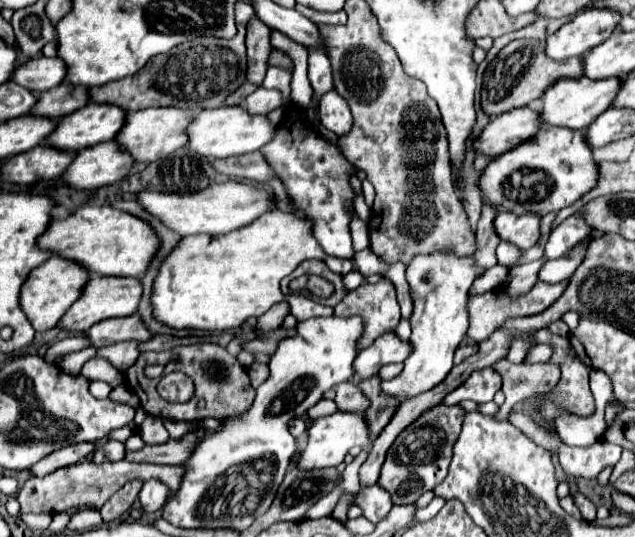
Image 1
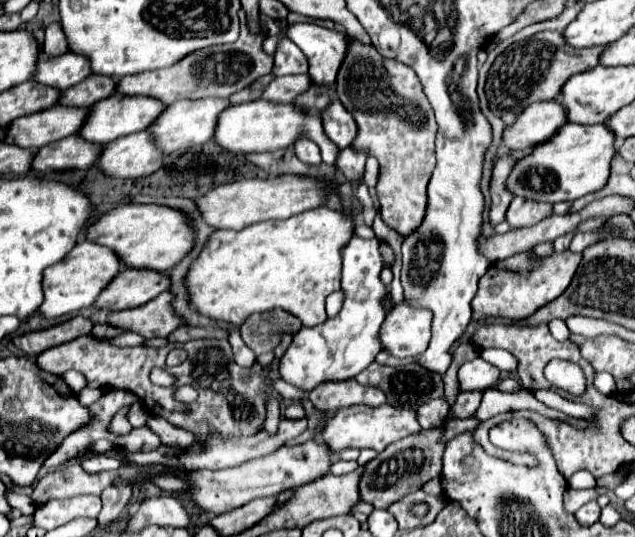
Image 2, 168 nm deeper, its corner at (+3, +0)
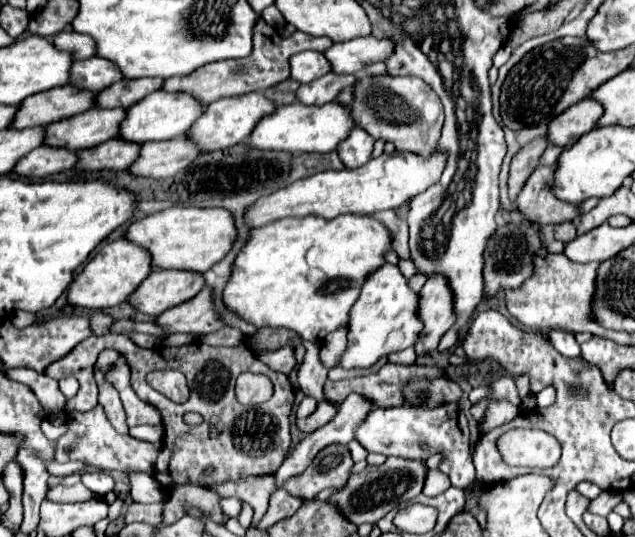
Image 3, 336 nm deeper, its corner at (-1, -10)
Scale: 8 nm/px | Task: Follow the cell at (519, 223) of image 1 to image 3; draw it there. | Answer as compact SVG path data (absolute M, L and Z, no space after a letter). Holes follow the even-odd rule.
M538 166L516 200L520 214L536 226L556 226L572 222L578 216L578 206L568 206L566 202L552 198L552 192L548 190L552 184L552 170L554 166Z

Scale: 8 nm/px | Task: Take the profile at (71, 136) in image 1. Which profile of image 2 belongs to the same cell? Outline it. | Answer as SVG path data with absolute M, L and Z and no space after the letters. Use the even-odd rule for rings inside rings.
M116 92L110 98L104 98L92 106L88 122L82 126L80 134L88 142L108 144L120 136L128 136L128 134L150 128L158 120L158 116L164 112L164 108L166 106L160 104L160 100L150 100L148 96L146 98L144 96L118 96L118 92Z

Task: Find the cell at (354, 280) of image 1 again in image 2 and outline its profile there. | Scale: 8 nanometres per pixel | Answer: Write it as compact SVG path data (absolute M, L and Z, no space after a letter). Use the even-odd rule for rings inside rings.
M334 292L334 294L328 296L328 300L326 300L326 314L328 314L328 318L332 318L332 316L336 316L340 312L342 302L344 302L344 294L342 292Z

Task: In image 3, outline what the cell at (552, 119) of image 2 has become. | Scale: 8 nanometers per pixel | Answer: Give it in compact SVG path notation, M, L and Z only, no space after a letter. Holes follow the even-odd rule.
M584 98L582 102L570 106L568 110L564 110L564 114L556 116L548 124L548 132L546 132L548 142L562 148L570 146L572 142L576 142L576 138L580 138L580 134L586 134L588 130L596 128L596 118L602 112L604 110L598 102Z

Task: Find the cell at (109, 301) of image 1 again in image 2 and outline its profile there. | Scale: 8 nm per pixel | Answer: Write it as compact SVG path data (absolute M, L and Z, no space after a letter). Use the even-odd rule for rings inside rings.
M124 268L98 296L96 308L126 310L136 308L158 294L170 290L170 276L152 272L148 268Z

